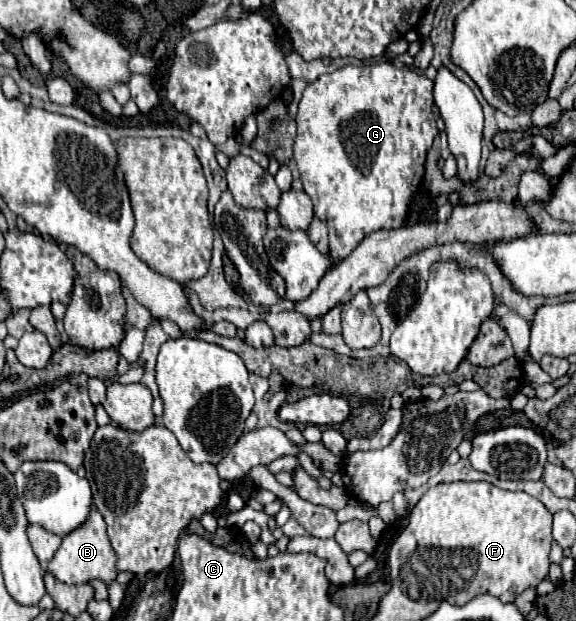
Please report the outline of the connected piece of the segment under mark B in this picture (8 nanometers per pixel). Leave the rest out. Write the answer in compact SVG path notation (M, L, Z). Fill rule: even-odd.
M97 510L91 512L91 516L87 518L87 522L81 528L73 530L71 534L67 534L63 538L61 548L55 552L55 556L47 564L47 572L51 572L57 580L61 580L65 584L85 584L95 578L105 584L111 584L115 580L115 576L117 576L115 552L111 548L109 536L107 536L107 524Z

